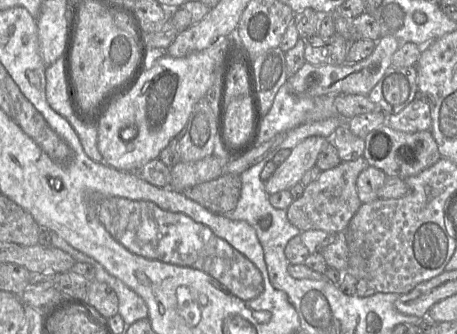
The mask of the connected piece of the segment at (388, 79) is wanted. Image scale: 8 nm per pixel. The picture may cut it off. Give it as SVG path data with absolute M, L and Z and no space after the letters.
M415 66L389 67L379 82L367 95L370 101L379 105L387 116L401 112L410 102L418 97L417 71Z

